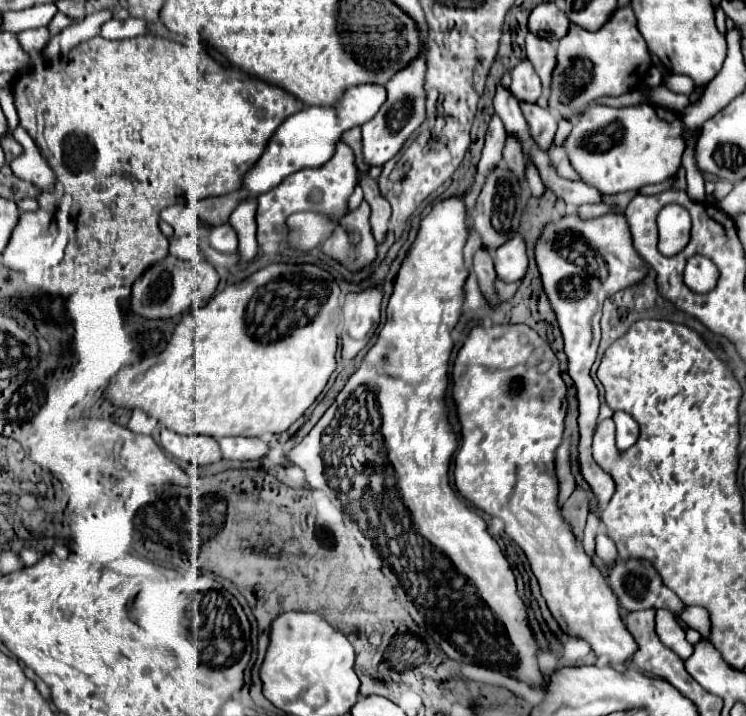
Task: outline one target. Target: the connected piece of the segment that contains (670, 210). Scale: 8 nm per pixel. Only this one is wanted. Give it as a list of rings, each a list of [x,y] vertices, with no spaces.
[[[666,205],[658,215],[660,243],[658,249],[666,257],[678,255],[690,241],[690,215],[680,205]]]

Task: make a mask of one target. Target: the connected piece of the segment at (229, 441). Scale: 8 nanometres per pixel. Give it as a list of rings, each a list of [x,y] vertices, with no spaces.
[[[224,437],[220,439],[220,449],[224,459],[236,459],[236,461],[248,461],[248,459],[262,459],[266,455],[266,449],[256,439],[242,439],[242,437]]]

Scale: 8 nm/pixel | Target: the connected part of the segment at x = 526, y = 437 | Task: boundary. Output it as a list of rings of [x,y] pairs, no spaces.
[[[494,325],[484,329],[474,327],[462,349],[456,355],[452,379],[452,397],[458,407],[462,423],[462,445],[456,455],[454,483],[462,497],[474,503],[478,509],[492,517],[500,517],[506,525],[506,533],[518,543],[530,561],[532,573],[538,579],[542,597],[562,631],[586,639],[598,657],[606,657],[614,667],[624,665],[636,651],[636,641],[628,633],[618,613],[618,601],[608,587],[604,575],[596,569],[586,555],[582,541],[572,533],[572,527],[560,513],[558,505],[558,479],[556,479],[556,447],[562,443],[564,411],[562,401],[566,397],[566,383],[552,381],[552,369],[558,369],[558,359],[544,339],[526,325]]]

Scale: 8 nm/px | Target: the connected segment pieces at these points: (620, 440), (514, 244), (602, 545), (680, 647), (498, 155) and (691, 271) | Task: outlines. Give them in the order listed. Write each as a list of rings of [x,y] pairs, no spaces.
[[[628,421],[628,423],[616,423],[616,447],[618,451],[626,451],[630,449],[638,439],[638,425],[636,421]]]
[[[516,233],[516,237],[512,237],[512,241],[508,241],[508,245],[502,245],[502,249],[496,249],[492,259],[494,259],[498,279],[502,279],[506,283],[520,281],[528,269],[524,237],[520,233]]]
[[[598,533],[596,535],[596,553],[600,555],[600,559],[604,559],[606,565],[612,565],[612,561],[618,557],[616,545],[606,533]]]
[[[666,609],[656,611],[656,633],[658,633],[660,641],[666,647],[670,647],[682,661],[686,661],[694,653],[694,647],[686,641],[684,629],[680,627],[680,623],[672,611],[666,611]]]
[[[492,117],[490,121],[490,127],[488,127],[488,133],[486,133],[486,143],[484,143],[484,149],[482,149],[482,157],[476,165],[476,175],[486,179],[492,169],[498,167],[498,163],[502,161],[502,149],[504,149],[504,143],[506,143],[506,129],[500,121],[500,117]]]
[[[696,255],[686,263],[684,281],[692,291],[708,293],[718,283],[718,267],[710,259]]]

